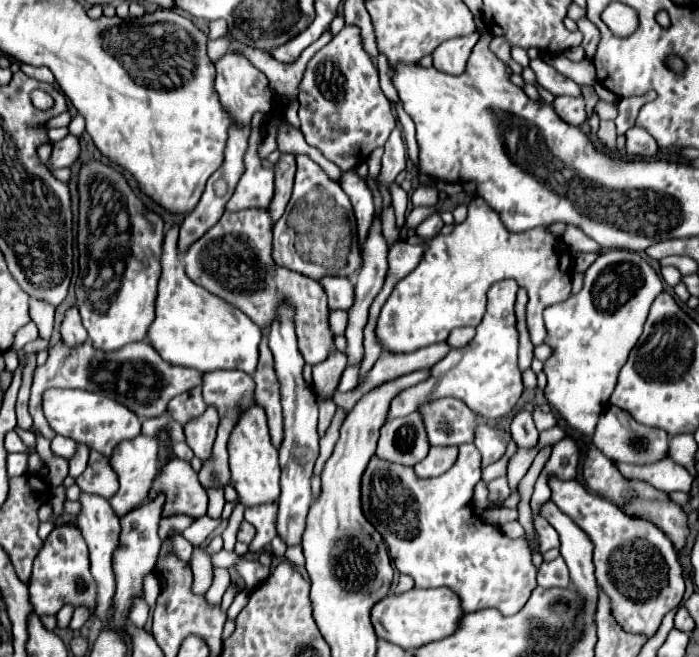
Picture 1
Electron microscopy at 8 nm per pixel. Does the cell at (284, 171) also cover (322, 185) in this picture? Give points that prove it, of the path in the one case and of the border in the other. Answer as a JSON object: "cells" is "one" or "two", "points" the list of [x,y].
{"cells":"two","points":[[274,224],[278,223],[283,216],[293,192],[296,173],[294,154]]}

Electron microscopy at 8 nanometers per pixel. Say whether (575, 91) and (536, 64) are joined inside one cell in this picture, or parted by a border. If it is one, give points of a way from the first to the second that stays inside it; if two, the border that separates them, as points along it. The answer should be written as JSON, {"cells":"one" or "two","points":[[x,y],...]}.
{"cells":"one","points":[[567,87]]}

